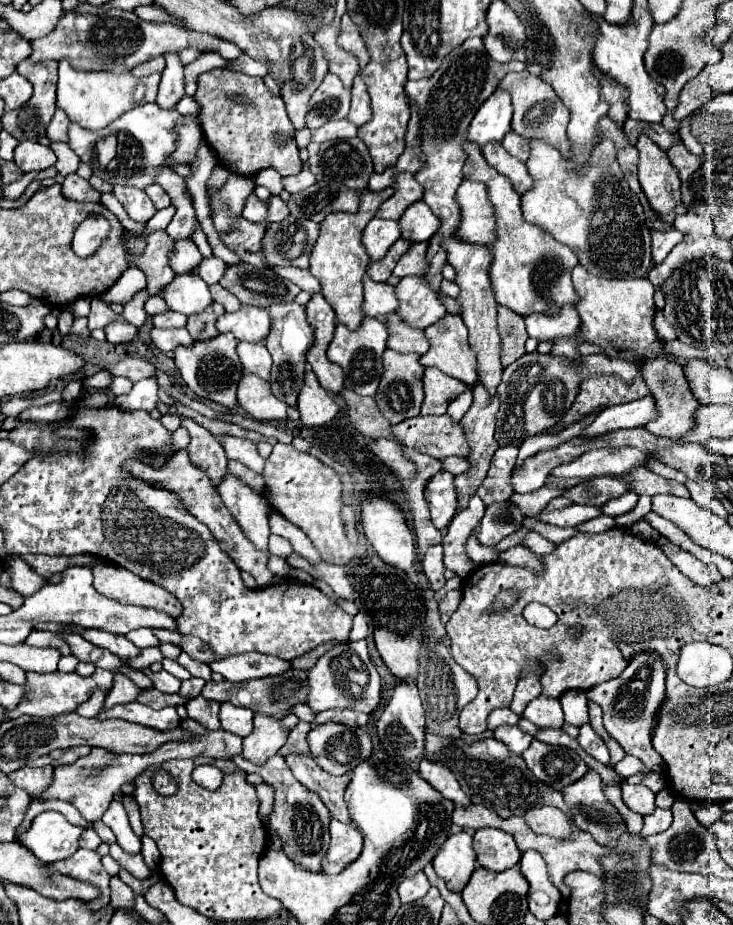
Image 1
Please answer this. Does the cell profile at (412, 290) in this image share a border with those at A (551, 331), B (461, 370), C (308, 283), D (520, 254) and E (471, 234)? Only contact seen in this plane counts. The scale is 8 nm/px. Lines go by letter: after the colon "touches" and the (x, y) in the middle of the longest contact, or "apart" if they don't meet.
A: apart
B: touches (436, 322)
C: apart
D: apart
E: apart

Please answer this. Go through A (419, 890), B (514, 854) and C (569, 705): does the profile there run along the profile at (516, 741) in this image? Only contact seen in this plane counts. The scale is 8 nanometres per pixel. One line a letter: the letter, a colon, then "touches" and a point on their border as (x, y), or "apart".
A: apart
B: apart
C: apart

